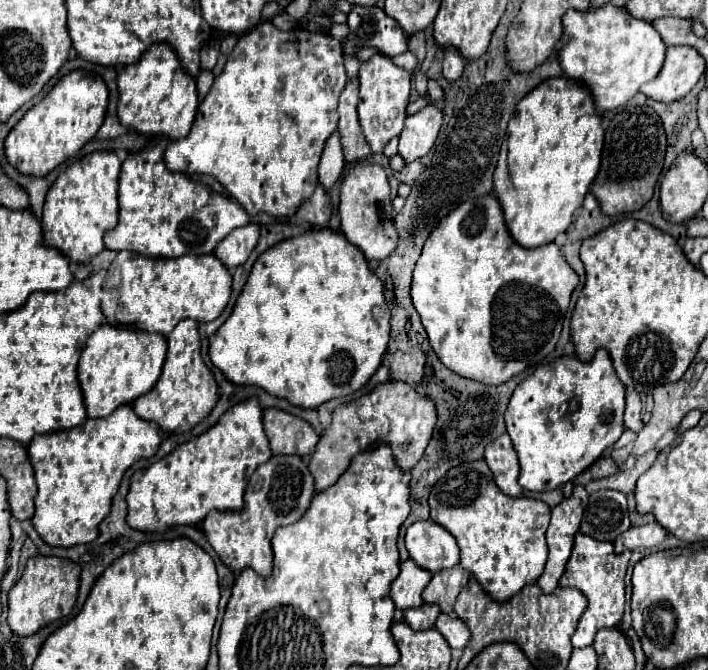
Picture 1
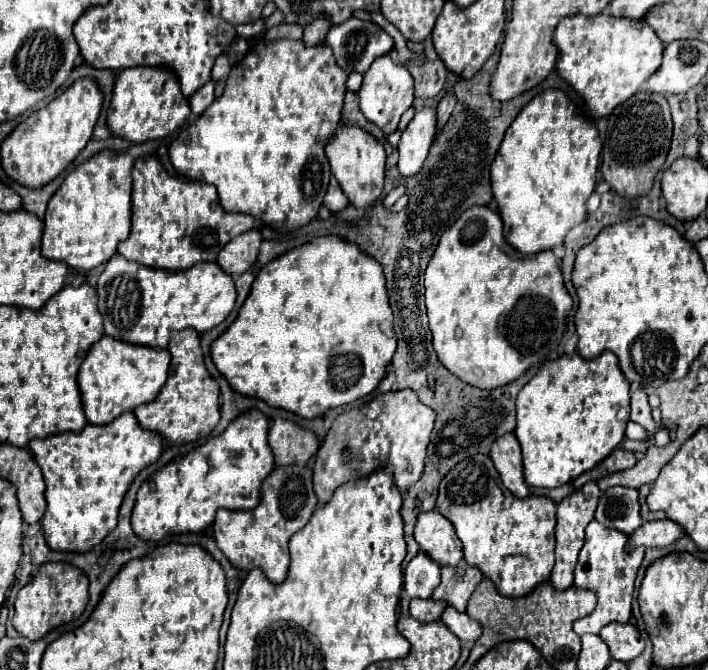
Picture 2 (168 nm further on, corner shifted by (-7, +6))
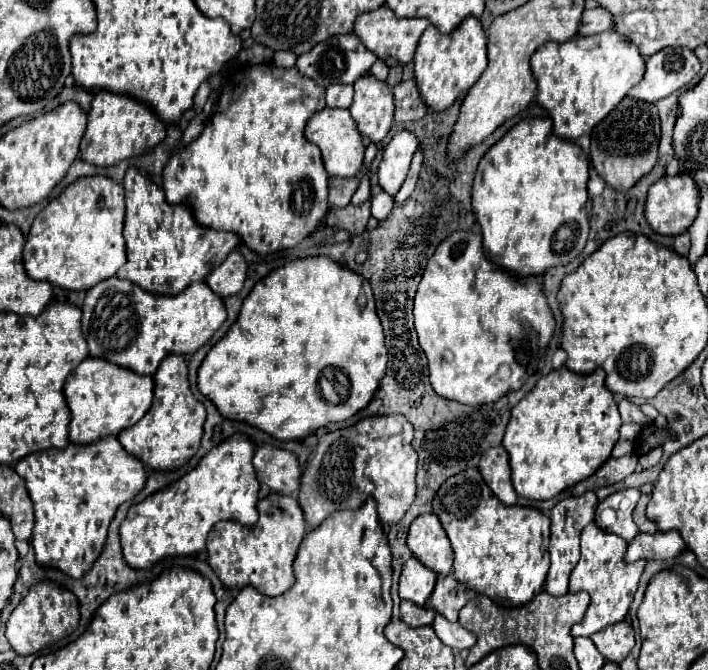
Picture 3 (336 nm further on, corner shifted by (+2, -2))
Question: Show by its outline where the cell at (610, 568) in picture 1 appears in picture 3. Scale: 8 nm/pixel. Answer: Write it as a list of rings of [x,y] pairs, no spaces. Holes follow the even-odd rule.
[[[596,523],[588,525],[580,533],[580,547],[582,547],[582,557],[570,575],[569,593],[586,591],[592,601],[584,619],[578,625],[574,625],[570,633],[572,637],[590,637],[608,625],[616,625],[624,621],[646,561],[636,561],[632,565],[624,563],[626,541],[612,533],[604,533]]]

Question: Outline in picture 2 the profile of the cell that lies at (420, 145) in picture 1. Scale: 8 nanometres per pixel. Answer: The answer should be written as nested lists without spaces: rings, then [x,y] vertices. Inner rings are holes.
[[[429,107],[417,111],[415,117],[409,121],[407,129],[403,131],[403,143],[399,139],[399,145],[397,145],[397,151],[399,151],[397,169],[401,177],[411,177],[421,169],[429,153],[429,147],[433,143],[435,123],[437,123],[435,109],[429,109]]]

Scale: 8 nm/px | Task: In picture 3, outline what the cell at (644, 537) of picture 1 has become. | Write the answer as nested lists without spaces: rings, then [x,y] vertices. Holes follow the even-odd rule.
[[[656,531],[638,533],[626,549],[624,561],[634,563],[638,559],[670,559],[686,549],[680,533],[676,531]]]

